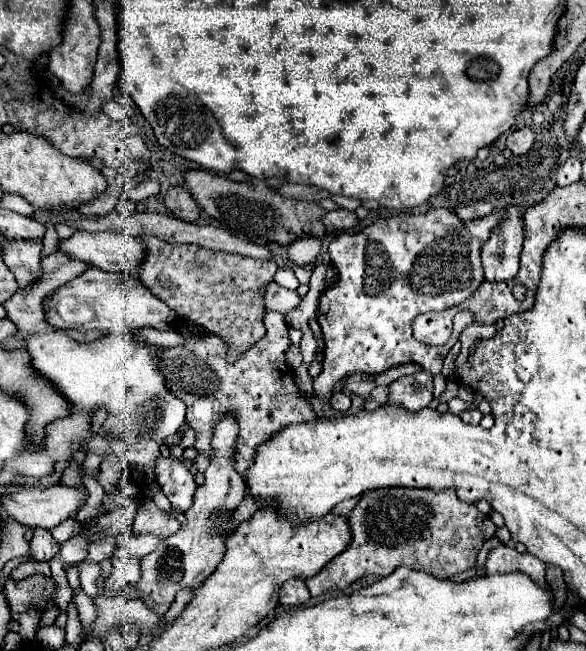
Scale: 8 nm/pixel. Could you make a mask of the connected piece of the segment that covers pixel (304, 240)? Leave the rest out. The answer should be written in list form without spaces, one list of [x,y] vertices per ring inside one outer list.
[[[299,234],[291,244],[289,244],[289,260],[295,264],[315,264],[317,256],[321,254],[321,240],[311,236],[311,234]]]

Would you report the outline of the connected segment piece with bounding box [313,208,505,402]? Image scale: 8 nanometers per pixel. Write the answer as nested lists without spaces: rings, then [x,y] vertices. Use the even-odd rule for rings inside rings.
[[[437,208],[429,210],[427,214],[399,213],[391,218],[375,220],[361,232],[339,232],[331,236],[327,250],[335,270],[335,280],[327,286],[327,290],[323,290],[319,298],[317,322],[325,336],[325,360],[321,374],[313,382],[315,396],[319,396],[321,402],[329,402],[333,386],[345,376],[355,372],[383,374],[389,368],[409,362],[419,364],[431,374],[439,374],[443,368],[443,360],[451,346],[459,340],[459,334],[451,334],[451,340],[443,346],[429,346],[413,338],[411,322],[419,314],[459,306],[479,288],[479,284],[483,282],[479,252],[487,242],[491,230],[503,220],[505,210],[491,212],[481,220],[465,222],[459,220],[455,212]]]

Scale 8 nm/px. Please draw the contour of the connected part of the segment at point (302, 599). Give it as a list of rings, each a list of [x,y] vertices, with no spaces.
[[[291,578],[283,584],[283,588],[279,590],[279,602],[285,606],[299,606],[305,604],[311,598],[305,580],[301,578]]]

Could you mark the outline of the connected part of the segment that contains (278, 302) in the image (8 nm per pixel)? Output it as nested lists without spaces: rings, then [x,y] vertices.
[[[273,282],[273,284],[269,284],[269,288],[265,292],[265,304],[267,304],[267,310],[287,314],[287,312],[299,308],[301,296],[297,294],[297,290],[287,290]]]

